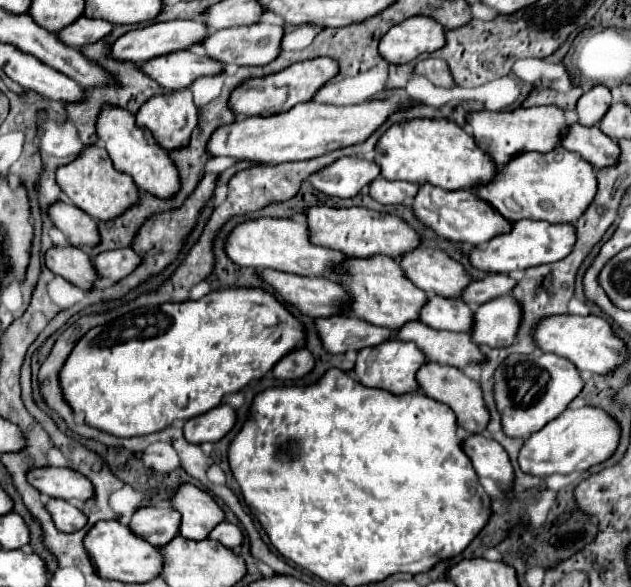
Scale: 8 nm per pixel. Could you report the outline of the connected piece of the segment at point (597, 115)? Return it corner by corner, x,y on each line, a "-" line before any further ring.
604,85
594,87
590,93
584,93
578,101
578,107
576,107
578,123
582,123
584,127
598,125
606,115
606,109
610,109
610,105
612,105
610,89

